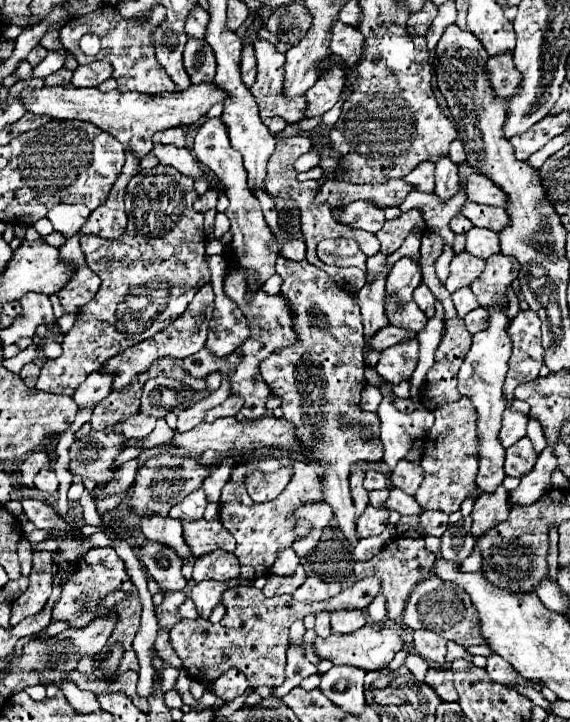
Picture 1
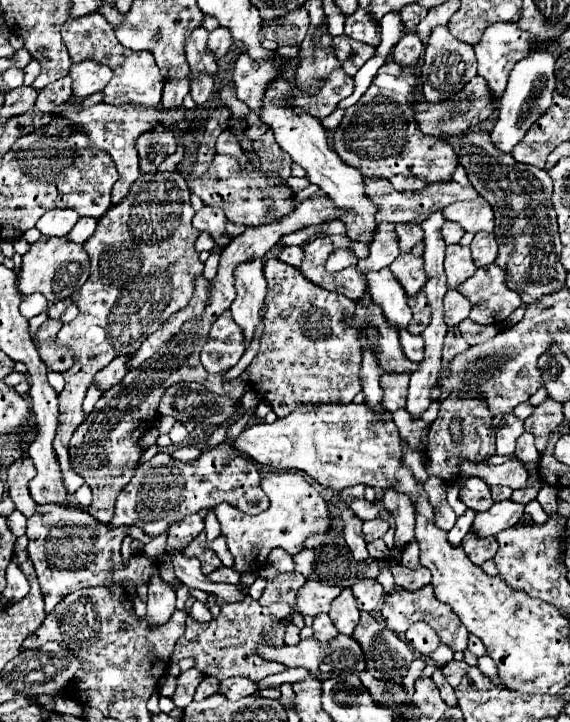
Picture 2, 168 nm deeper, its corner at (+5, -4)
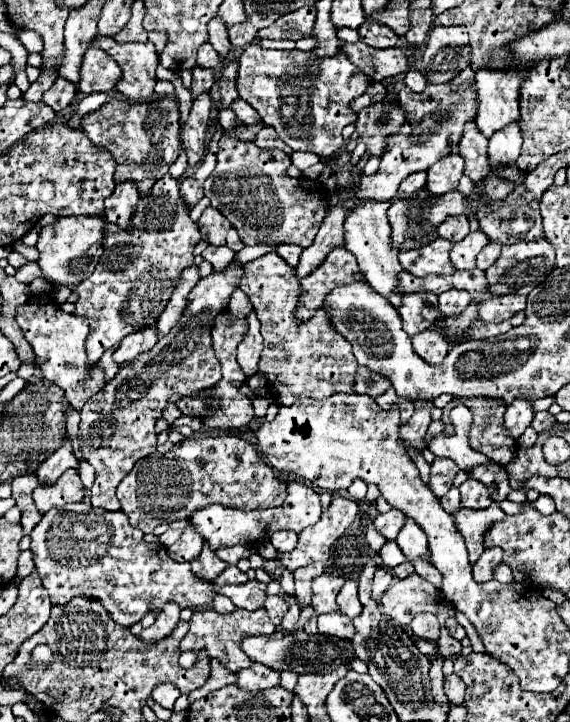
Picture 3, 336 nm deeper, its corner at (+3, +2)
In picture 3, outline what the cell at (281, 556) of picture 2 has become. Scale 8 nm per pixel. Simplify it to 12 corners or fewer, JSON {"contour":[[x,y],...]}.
{"contour":[[275,532],[269,540],[283,554],[295,548],[297,534]]}

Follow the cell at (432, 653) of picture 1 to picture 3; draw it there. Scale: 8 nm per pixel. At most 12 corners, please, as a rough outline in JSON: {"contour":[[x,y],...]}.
{"contour":[[417,614],[409,628],[415,638],[437,640],[439,622],[433,614]]}

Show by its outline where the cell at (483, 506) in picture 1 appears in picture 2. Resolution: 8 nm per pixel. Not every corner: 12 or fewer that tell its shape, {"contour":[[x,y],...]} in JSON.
{"contour":[[473,534],[461,542],[467,558],[477,566],[497,552],[493,536]]}

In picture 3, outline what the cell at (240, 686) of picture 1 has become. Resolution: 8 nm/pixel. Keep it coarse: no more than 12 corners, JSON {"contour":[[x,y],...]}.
{"contour":[[251,664],[237,674],[237,686],[247,692],[279,684],[279,672]]}

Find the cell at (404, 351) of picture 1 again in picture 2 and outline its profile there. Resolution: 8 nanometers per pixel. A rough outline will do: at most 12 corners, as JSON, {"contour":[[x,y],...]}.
{"contour":[[409,374],[381,376],[381,406],[405,408]]}

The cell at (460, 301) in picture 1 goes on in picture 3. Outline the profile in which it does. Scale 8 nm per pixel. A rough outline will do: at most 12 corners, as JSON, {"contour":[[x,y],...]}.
{"contour":[[465,290],[439,294],[443,318],[459,316],[469,306]]}

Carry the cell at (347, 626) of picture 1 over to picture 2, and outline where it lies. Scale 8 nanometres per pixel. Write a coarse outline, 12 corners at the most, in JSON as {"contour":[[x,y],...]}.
{"contour":[[351,588],[331,604],[329,616],[341,634],[351,636],[359,610]]}

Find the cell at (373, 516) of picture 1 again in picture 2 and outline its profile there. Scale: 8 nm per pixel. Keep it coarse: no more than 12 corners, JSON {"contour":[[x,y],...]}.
{"contour":[[381,518],[363,522],[367,542],[383,538],[389,522]]}

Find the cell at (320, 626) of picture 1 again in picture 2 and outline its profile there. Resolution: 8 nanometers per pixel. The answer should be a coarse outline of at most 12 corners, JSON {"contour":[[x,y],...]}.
{"contour":[[321,614],[313,622],[317,640],[333,640],[337,628],[327,614]]}

